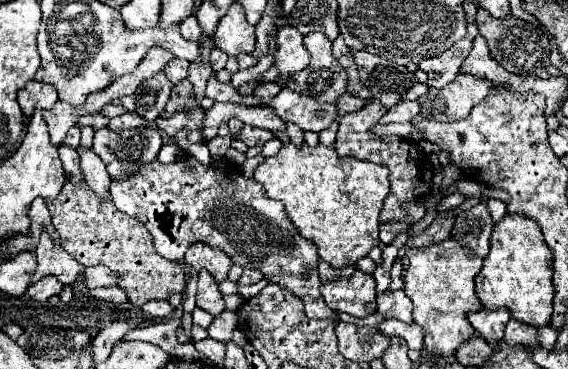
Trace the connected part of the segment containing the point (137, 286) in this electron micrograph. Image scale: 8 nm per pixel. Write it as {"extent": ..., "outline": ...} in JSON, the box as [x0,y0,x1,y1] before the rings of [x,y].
{"extent":[46,183,186,307],"outline":[[[64,183],[56,199],[46,201],[52,215],[52,223],[62,237],[62,247],[70,253],[80,265],[90,267],[96,263],[106,265],[110,271],[120,275],[120,287],[128,291],[128,299],[140,307],[150,299],[168,299],[170,293],[182,293],[186,283],[186,271],[180,263],[160,257],[152,247],[152,237],[148,229],[124,215],[114,207],[112,201],[100,203],[94,191],[86,185]]]}

